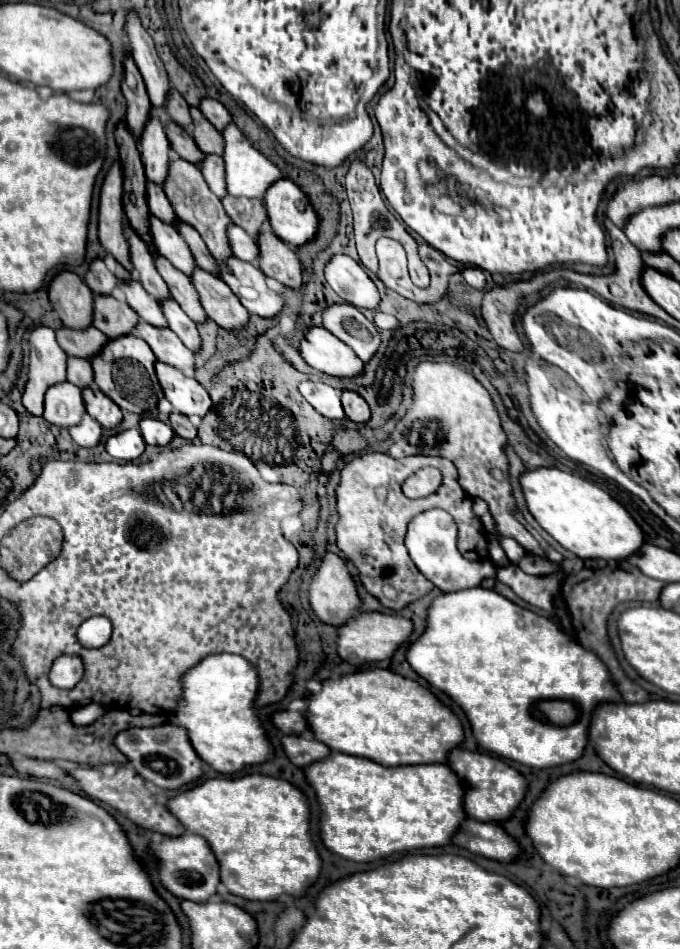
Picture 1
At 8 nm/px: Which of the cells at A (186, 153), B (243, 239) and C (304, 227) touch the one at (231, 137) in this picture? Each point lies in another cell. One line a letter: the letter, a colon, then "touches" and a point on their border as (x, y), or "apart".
A: apart
B: apart
C: touches (270, 184)

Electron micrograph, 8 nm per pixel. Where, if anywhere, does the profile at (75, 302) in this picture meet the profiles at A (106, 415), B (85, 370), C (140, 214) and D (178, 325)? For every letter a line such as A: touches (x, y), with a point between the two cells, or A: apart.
A: apart
B: apart
C: apart
D: apart

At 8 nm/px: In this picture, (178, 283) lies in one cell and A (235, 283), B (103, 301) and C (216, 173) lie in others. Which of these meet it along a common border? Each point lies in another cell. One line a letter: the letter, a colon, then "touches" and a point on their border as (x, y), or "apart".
A: apart
B: apart
C: apart

